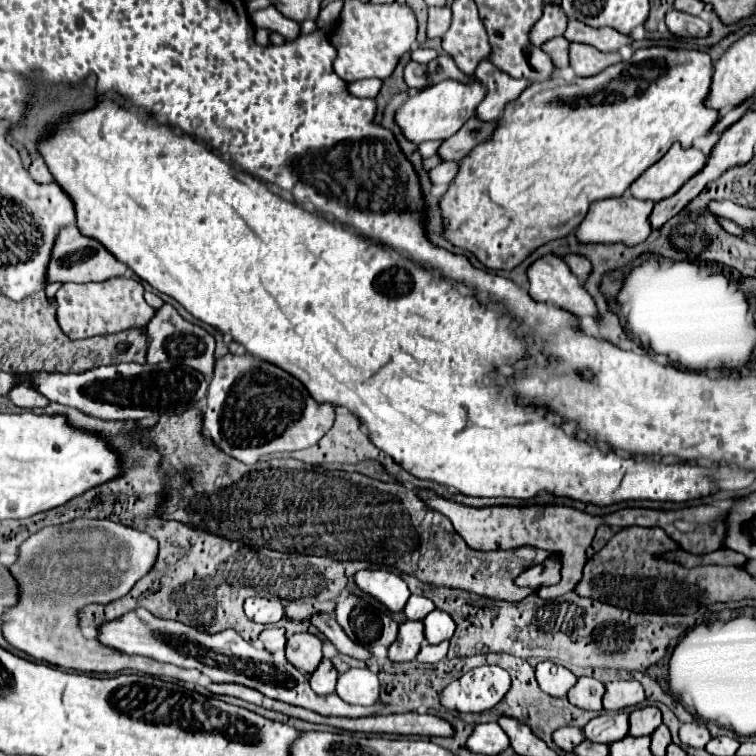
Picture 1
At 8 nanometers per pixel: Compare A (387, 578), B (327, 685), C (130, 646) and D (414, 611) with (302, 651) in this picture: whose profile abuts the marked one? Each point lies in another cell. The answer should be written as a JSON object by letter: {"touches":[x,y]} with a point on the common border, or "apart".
{"A":"apart","B":{"touches":[316,667]},"C":{"touches":[297,668]},"D":"apart"}

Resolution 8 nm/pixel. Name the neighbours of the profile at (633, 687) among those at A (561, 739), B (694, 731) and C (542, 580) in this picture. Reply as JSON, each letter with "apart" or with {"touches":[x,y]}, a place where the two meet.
{"A":"apart","B":"apart","C":"apart"}

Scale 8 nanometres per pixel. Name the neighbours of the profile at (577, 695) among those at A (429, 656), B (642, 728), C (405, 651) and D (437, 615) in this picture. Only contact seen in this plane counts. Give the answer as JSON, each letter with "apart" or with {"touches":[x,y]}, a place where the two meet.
{"A":"apart","B":"apart","C":"apart","D":"apart"}

